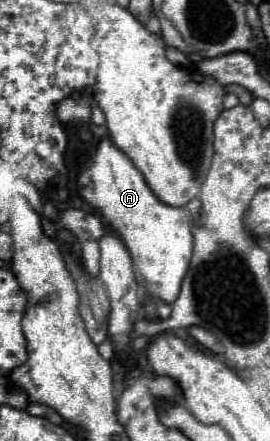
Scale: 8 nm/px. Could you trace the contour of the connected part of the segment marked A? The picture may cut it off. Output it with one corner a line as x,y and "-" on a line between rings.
102,139
78,175
80,195
100,211
104,221
120,235
130,249
136,271
146,281
152,297
172,303
180,295
182,279
192,257
192,225
182,207
162,203
148,187
142,173
110,139

